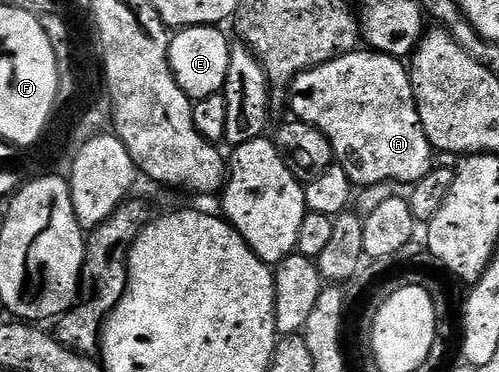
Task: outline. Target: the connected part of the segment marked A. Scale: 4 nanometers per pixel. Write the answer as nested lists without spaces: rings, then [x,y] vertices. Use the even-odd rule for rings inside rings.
[[[356,49],[347,55],[337,56],[333,61],[322,63],[319,67],[311,67],[308,71],[298,72],[298,74],[290,80],[289,86],[291,86],[291,111],[295,114],[292,116],[294,116],[298,122],[313,125],[318,131],[325,133],[325,137],[331,143],[331,148],[333,149],[336,160],[343,166],[345,173],[351,178],[351,182],[356,188],[362,189],[369,185],[377,185],[378,183],[394,183],[396,185],[407,183],[406,185],[414,185],[418,179],[425,177],[431,172],[433,166],[433,160],[431,160],[433,148],[426,137],[425,129],[422,128],[418,110],[415,108],[411,72],[398,58],[379,54],[378,51],[372,49]]]

